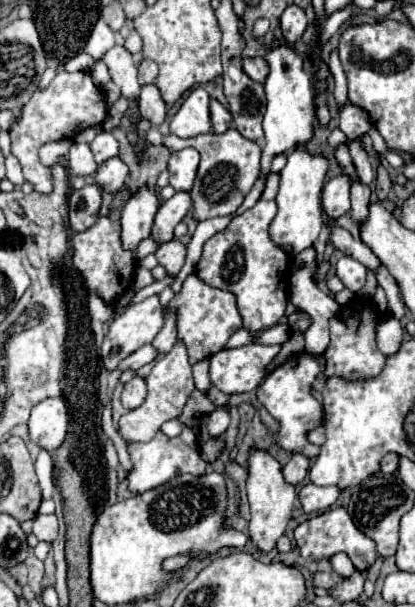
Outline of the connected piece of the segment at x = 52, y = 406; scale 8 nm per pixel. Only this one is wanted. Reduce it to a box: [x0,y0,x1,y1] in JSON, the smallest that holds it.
[29,398,69,452]

